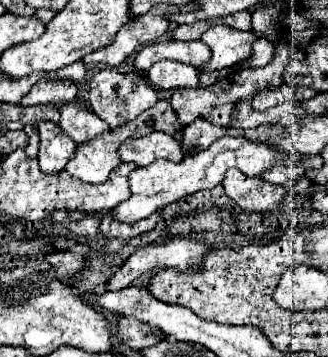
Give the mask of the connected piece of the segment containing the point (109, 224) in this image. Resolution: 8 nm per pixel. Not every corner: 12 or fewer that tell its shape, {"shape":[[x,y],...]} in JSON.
{"shape":[[159,213],[135,223],[119,223],[113,215],[101,221],[107,239],[129,239],[151,231]]}

